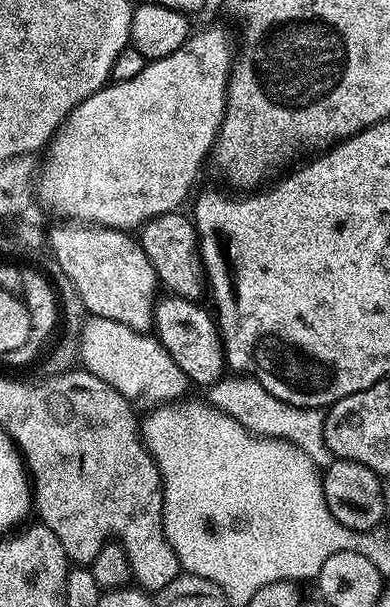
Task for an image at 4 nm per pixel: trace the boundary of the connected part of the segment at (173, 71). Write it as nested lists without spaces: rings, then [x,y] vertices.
[[[205,26],[198,34],[196,32],[190,33],[184,44],[175,52],[171,52],[171,56],[146,61],[143,72],[139,72],[139,76],[122,82],[110,81],[109,85],[104,86],[99,92],[87,96],[87,100],[83,100],[83,104],[76,106],[65,117],[64,124],[59,127],[44,151],[43,173],[40,175],[39,185],[35,190],[39,202],[42,202],[51,213],[61,214],[57,216],[62,219],[83,222],[90,226],[106,226],[112,230],[124,230],[126,232],[136,231],[160,214],[180,211],[181,205],[185,202],[185,197],[187,197],[186,202],[190,197],[189,189],[192,188],[193,181],[196,180],[197,173],[201,170],[201,164],[204,160],[206,163],[213,148],[213,141],[217,139],[217,133],[225,115],[225,93],[229,87],[229,71],[233,69],[234,61],[234,39],[232,42],[228,32],[221,26]]]

